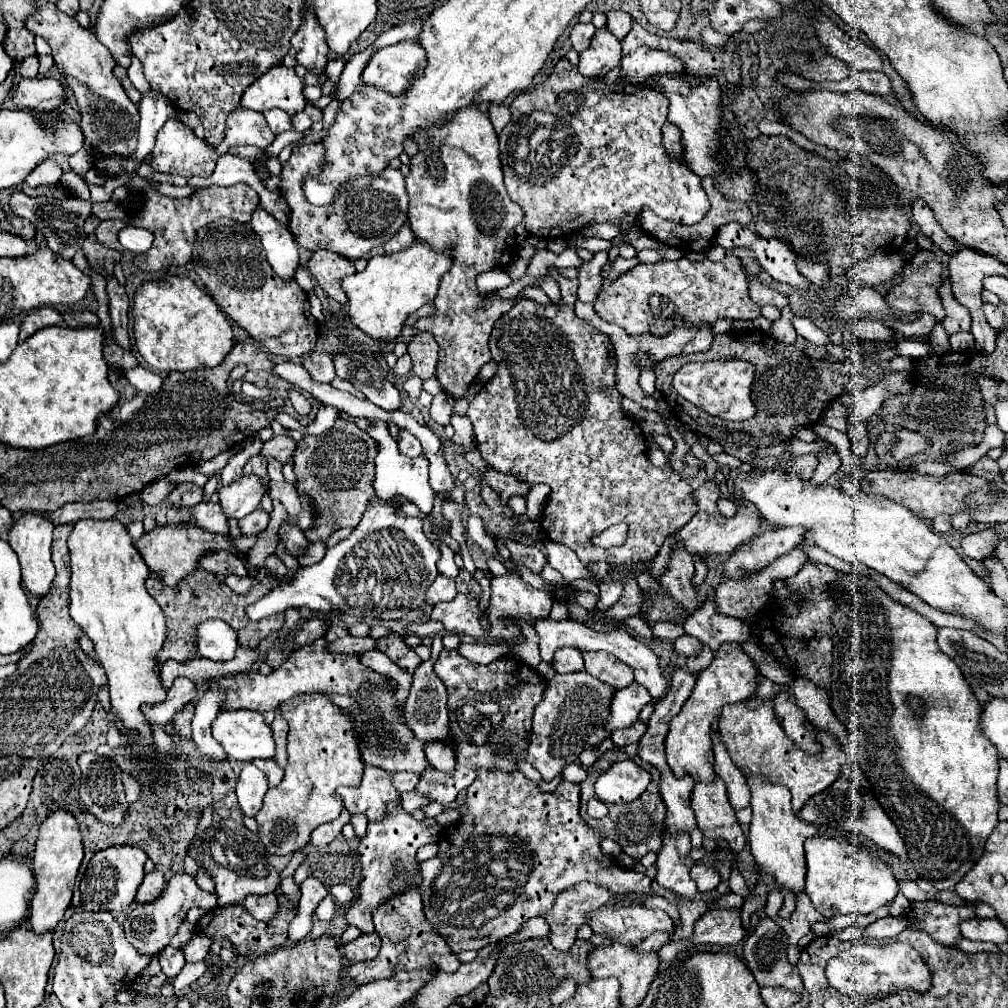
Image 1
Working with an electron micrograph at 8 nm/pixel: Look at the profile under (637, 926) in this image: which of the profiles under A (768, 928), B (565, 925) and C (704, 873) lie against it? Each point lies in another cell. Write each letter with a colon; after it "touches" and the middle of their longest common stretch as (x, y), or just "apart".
A: apart
B: touches (593, 910)
C: apart

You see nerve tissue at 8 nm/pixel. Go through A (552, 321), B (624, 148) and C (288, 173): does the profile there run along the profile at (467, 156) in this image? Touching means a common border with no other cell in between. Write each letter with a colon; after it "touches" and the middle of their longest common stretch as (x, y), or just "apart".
A: touches (493, 328)
B: touches (505, 184)
C: touches (408, 198)

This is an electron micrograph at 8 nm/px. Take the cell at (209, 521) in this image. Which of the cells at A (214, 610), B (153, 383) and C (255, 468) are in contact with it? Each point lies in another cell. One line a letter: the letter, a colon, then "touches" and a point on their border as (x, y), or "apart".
A: apart
B: apart
C: apart

